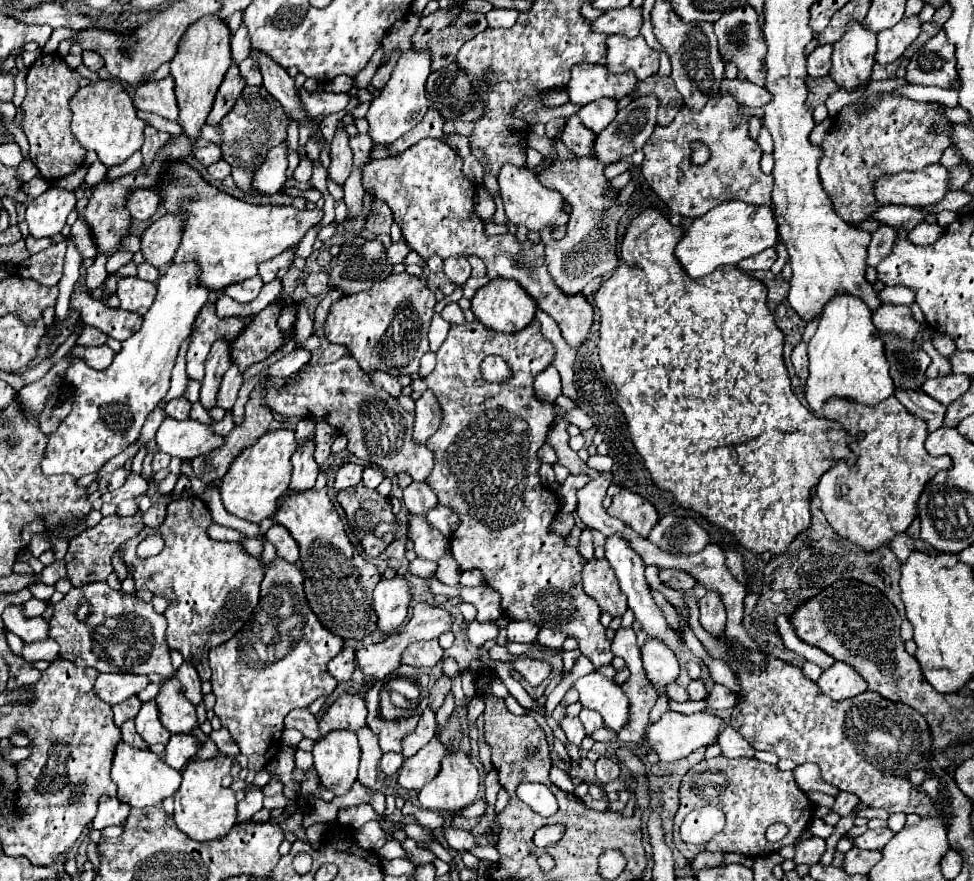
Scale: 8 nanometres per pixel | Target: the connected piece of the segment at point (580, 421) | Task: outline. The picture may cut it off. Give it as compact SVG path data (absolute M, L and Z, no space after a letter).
M573 408L573 410L565 412L565 422L567 422L567 424L575 424L575 426L579 426L581 430L589 430L589 428L593 426L591 418L589 418L581 408Z

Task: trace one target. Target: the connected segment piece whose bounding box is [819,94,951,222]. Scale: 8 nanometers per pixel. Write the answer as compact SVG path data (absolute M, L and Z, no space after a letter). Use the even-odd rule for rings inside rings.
M883 94L881 102L873 104L869 112L859 112L861 106L845 106L831 132L821 142L823 156L819 160L819 178L823 190L831 196L833 208L845 222L861 222L879 208L871 186L885 174L903 170L921 170L937 164L943 150L949 146L951 122L939 112L935 102L915 102L905 96ZM931 126L941 126L943 132L929 134Z

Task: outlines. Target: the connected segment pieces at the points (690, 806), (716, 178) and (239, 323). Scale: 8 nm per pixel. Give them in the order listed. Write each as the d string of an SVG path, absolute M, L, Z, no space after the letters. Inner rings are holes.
M719 756L713 760L701 760L683 776L681 786L679 786L679 810L675 814L673 840L675 840L677 850L685 858L695 858L701 850L707 850L707 852L741 852L741 854L757 858L763 854L779 852L783 846L793 844L797 840L797 836L811 822L813 810L815 808L809 802L809 798L793 782L791 772L783 772L777 766L763 764L757 758L729 760L725 756ZM699 806L717 806L719 810L723 810L727 822L725 822L725 828L717 836L713 836L707 844L691 846L691 844L685 844L681 840L679 826L681 826L683 818ZM775 822L787 824L789 834L781 842L771 844L765 838L765 830Z
M723 90L705 104L701 114L683 108L669 126L657 126L653 130L643 146L645 162L641 172L671 212L685 218L697 218L725 200L741 200L755 206L771 204L773 176L763 174L759 168L761 148L749 136L749 118L751 114L739 112L739 102L733 94ZM697 140L711 148L711 158L703 166L695 166L689 160L689 146Z
M205 302L201 312L197 314L197 320L191 330L191 342L187 350L186 372L189 378L199 380L203 378L205 358L217 340L231 340L237 338L249 324L253 316L229 316L219 318L215 314L215 304Z

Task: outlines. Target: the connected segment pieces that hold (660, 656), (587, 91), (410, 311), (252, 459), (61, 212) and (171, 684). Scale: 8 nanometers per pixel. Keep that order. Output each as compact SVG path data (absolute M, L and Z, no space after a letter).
M647 638L641 646L643 670L653 680L657 690L665 692L665 684L675 682L679 674L679 660L675 654L657 638Z
M577 64L571 70L567 92L573 104L585 106L599 98L621 100L635 90L635 84L637 78L633 72L611 74L603 64Z
M407 272L391 274L385 282L375 282L369 290L343 296L331 304L323 336L347 348L361 370L387 372L391 376L411 376L419 372L419 360L429 352L427 330L435 308L435 294L417 276Z
M275 430L263 434L257 444L253 444L249 450L245 450L245 454L235 458L233 466L221 480L221 496L227 512L253 524L259 524L261 520L273 516L277 510L277 500L289 486L289 470L293 470L291 456L295 450L295 434L289 430Z
M51 186L27 206L25 220L33 238L49 238L63 230L67 216L75 208L75 192Z
M175 674L171 678L163 678L163 686L155 696L155 702L159 708L161 724L171 734L189 734L197 726L195 706L181 694L181 686Z

